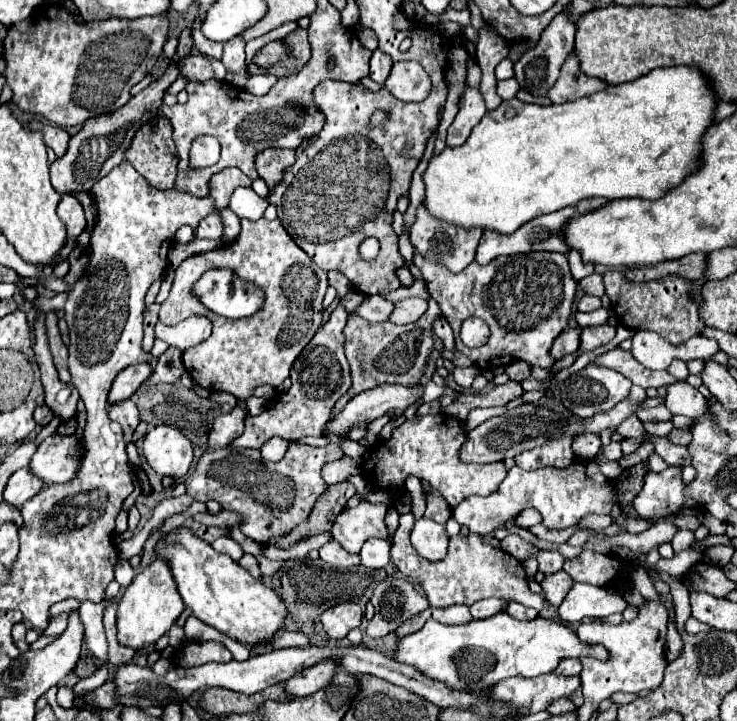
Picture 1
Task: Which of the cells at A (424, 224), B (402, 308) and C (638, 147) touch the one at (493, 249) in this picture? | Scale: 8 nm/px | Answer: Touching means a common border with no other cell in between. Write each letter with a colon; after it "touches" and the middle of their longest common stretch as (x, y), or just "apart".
A: touches (477, 245)
B: apart
C: touches (527, 221)

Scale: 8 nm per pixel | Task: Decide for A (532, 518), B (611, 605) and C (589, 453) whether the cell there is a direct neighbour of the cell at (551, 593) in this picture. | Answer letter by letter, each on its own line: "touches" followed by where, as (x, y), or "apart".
A: apart
B: touches (566, 594)
C: apart

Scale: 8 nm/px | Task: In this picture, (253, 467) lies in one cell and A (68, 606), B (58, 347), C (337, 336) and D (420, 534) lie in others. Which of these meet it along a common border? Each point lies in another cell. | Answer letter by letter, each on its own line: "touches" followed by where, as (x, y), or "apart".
A: apart
B: apart
C: touches (242, 447)
D: apart

